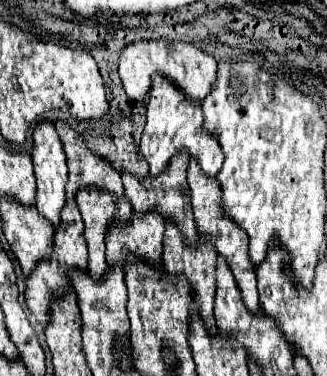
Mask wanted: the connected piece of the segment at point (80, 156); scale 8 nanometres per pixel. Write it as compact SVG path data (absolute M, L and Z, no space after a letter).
M55 121L55 129L63 143L69 165L69 181L65 187L67 199L75 199L81 187L103 187L103 191L111 191L115 197L125 193L121 175L111 169L107 161L93 155L79 133L75 133L63 121Z

